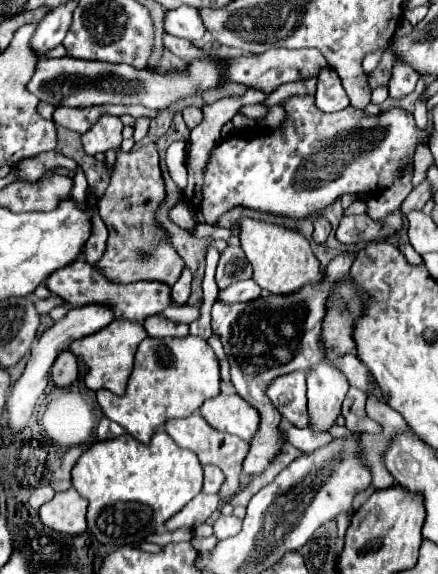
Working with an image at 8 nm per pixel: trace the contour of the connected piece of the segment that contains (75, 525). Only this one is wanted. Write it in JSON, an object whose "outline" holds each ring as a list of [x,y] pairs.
{"outline":[[[75,489],[55,493],[55,497],[39,509],[39,517],[47,527],[71,535],[79,535],[87,529],[85,513],[87,501]]]}

